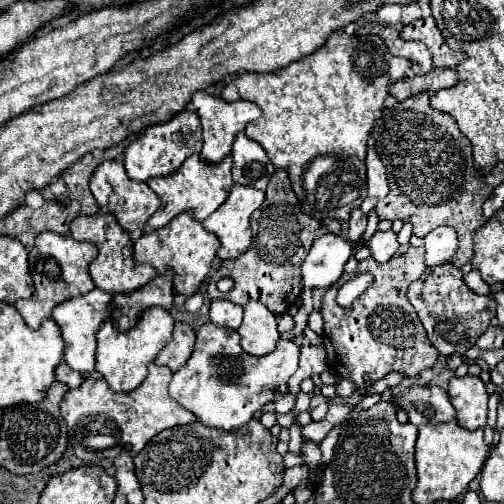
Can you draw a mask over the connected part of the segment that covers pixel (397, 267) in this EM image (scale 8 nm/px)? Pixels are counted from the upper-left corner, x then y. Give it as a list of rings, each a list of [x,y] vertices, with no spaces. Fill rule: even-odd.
[[[409,247],[403,255],[395,255],[387,263],[377,263],[375,259],[365,259],[359,263],[357,271],[371,273],[373,283],[353,301],[351,307],[339,307],[335,303],[339,283],[327,289],[321,307],[325,321],[323,345],[327,351],[327,367],[333,375],[353,381],[359,389],[367,389],[387,373],[397,371],[405,377],[417,377],[423,369],[437,361],[439,353],[427,339],[413,305],[405,297],[409,283],[419,279],[425,267],[423,247]],[[365,375],[369,375],[367,383]]]

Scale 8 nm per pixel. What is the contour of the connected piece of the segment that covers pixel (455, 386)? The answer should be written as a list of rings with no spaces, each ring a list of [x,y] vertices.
[[[465,375],[449,381],[449,399],[457,409],[457,423],[465,429],[479,429],[487,423],[487,391],[479,377]]]

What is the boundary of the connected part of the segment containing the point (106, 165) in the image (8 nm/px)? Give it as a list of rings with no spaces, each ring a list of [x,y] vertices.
[[[117,159],[111,161],[103,161],[91,175],[89,179],[89,189],[93,193],[93,197],[97,199],[99,207],[107,209],[109,213],[113,213],[119,221],[119,225],[131,233],[135,229],[143,229],[143,225],[149,221],[149,217],[159,209],[159,197],[149,189],[147,183],[137,183],[131,181],[123,169],[123,163]]]

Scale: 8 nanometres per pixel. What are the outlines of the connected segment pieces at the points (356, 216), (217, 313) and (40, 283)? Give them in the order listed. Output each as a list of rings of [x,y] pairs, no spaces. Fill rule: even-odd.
[[[353,209],[351,217],[349,217],[349,229],[347,229],[347,239],[351,243],[359,241],[359,237],[365,233],[367,227],[367,215],[361,213],[361,209]]]
[[[215,299],[215,301],[211,301],[209,317],[211,317],[213,325],[237,329],[241,325],[241,319],[243,319],[243,309],[227,299]]]
[[[43,231],[43,233],[39,233],[39,235],[37,235],[37,237],[35,237],[35,245],[33,245],[33,249],[31,249],[31,251],[29,251],[29,269],[31,269],[31,275],[33,275],[33,281],[35,281],[35,289],[37,289],[37,292],[36,292],[35,299],[25,299],[25,300],[37,301],[37,307],[35,307],[35,305],[33,305],[33,307],[29,307],[29,305],[15,305],[15,307],[17,307],[17,311],[19,311],[19,313],[21,313],[21,315],[23,315],[23,319],[25,319],[25,323],[27,323],[27,325],[29,325],[29,327],[39,327],[39,325],[41,325],[41,321],[49,318],[51,316],[51,313],[52,313],[55,305],[59,305],[59,303],[61,303],[61,301],[65,301],[65,299],[71,299],[71,297],[77,297],[77,295],[85,295],[85,293],[87,293],[87,291],[91,291],[91,289],[93,289],[93,287],[95,287],[95,283],[93,283],[93,279],[91,279],[91,275],[89,275],[89,263],[91,263],[91,261],[93,261],[93,259],[95,259],[95,255],[97,255],[97,247],[95,247],[95,245],[93,245],[93,243],[89,243],[89,241],[75,241],[75,239],[71,239],[71,235],[59,235],[59,233],[53,233],[53,231]]]

